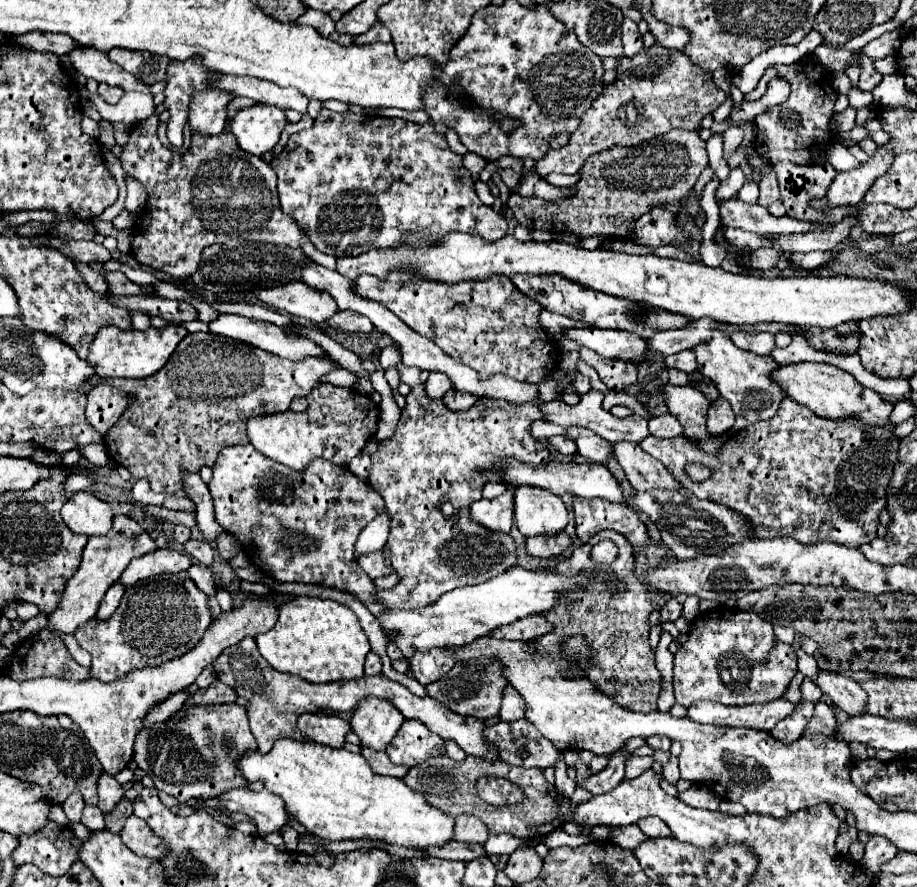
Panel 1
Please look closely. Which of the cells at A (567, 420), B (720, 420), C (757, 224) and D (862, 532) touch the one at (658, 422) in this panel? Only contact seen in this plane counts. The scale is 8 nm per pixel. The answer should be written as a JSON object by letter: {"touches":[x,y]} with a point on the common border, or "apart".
{"A":{"touches":[648,428]},"B":"apart","C":"apart","D":{"touches":[666,438]}}

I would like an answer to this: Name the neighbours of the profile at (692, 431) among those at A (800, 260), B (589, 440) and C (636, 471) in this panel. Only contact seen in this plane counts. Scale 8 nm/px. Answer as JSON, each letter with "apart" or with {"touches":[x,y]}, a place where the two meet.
{"A":"apart","B":"apart","C":"apart"}

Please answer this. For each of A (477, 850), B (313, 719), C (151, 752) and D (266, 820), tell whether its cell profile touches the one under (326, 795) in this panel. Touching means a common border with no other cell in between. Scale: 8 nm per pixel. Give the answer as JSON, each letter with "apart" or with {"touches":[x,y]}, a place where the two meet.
{"A":{"touches":[439,846]},"B":{"touches":[324,745]},"C":{"touches":[240,769]},"D":{"touches":[281,799]}}

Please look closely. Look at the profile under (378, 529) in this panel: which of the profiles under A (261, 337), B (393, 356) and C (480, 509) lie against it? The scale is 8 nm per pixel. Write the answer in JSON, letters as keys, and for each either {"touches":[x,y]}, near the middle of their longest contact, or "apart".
{"A":"apart","B":{"touches":[390,524]},"C":"apart"}

